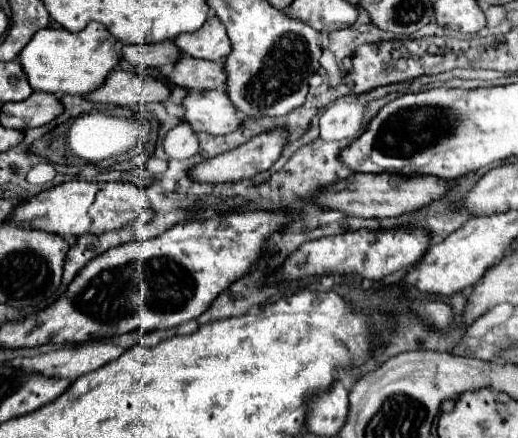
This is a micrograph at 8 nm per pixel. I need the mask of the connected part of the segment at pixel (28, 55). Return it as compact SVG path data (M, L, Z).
M90 22L82 32L44 28L38 30L20 52L20 64L34 90L86 96L92 90L98 90L104 84L104 78L108 78L108 72L120 62L120 52L112 50L114 44L116 38L112 38L106 26L100 26L98 22Z

